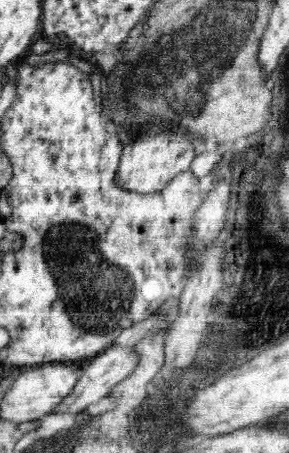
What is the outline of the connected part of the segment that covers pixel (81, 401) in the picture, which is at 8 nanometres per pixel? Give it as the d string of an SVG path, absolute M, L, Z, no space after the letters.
M111 345L105 352L97 355L84 370L82 369L80 378L75 383L74 390L54 408L54 414L81 413L91 404L98 403L112 392L112 388L116 386L116 383L126 380L134 372L136 364L138 364L138 353L134 351L134 347Z

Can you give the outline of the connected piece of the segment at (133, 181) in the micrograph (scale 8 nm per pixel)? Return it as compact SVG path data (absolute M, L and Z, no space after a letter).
M180 128L130 142L126 140L116 171L115 184L134 194L160 192L177 174L190 169L190 163L195 156L194 141L190 132Z

